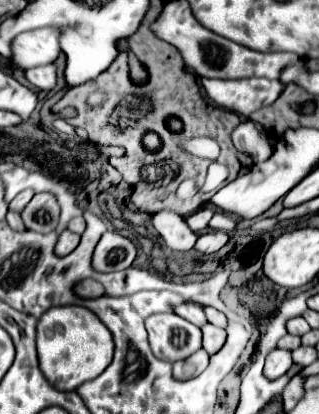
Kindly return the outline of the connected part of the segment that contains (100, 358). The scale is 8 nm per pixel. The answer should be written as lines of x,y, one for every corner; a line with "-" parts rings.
55,306
49,308
37,322
37,356
39,366
49,384
57,390
75,390
83,382
97,378
113,360
113,336
109,328
89,310
83,306

